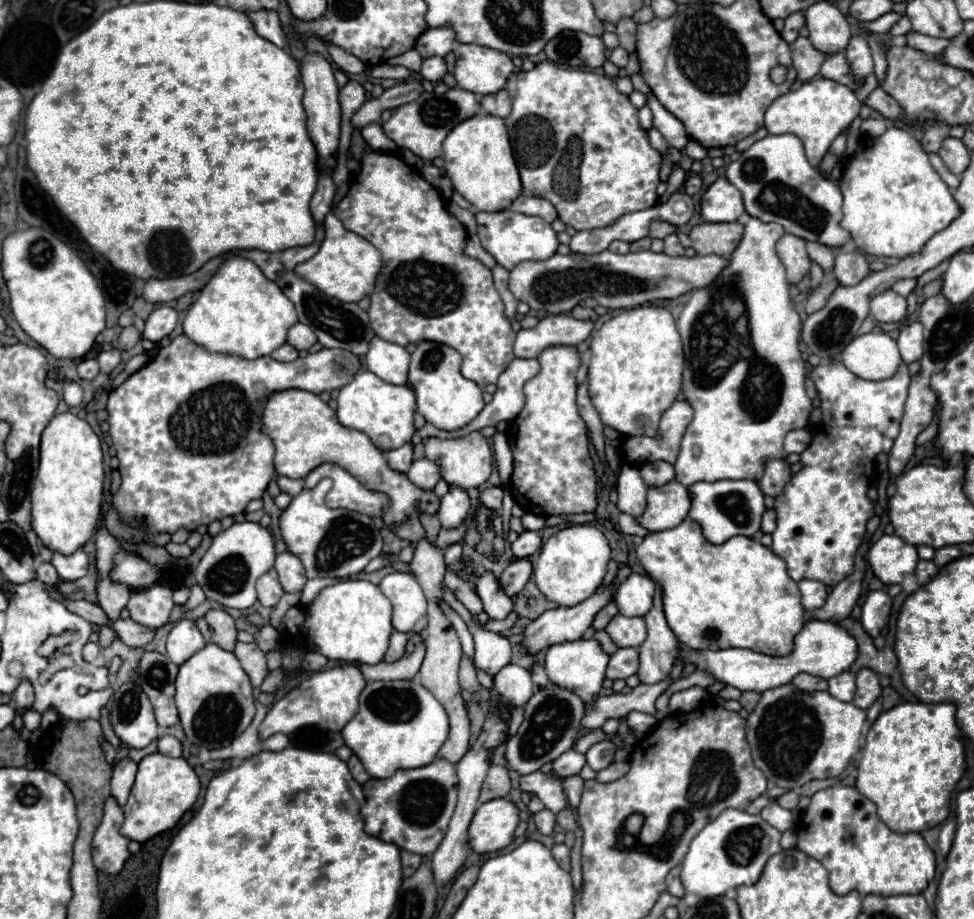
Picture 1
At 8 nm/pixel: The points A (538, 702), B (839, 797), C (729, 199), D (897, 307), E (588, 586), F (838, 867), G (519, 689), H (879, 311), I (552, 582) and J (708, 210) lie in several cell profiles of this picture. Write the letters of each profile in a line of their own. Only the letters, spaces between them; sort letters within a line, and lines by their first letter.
A
B F
C J
D H
E I
G

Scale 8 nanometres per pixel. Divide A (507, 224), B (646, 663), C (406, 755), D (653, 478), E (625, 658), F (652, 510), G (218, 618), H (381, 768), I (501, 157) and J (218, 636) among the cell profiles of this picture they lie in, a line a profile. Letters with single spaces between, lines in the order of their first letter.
A
B
C H
D
E
F
G J
I

